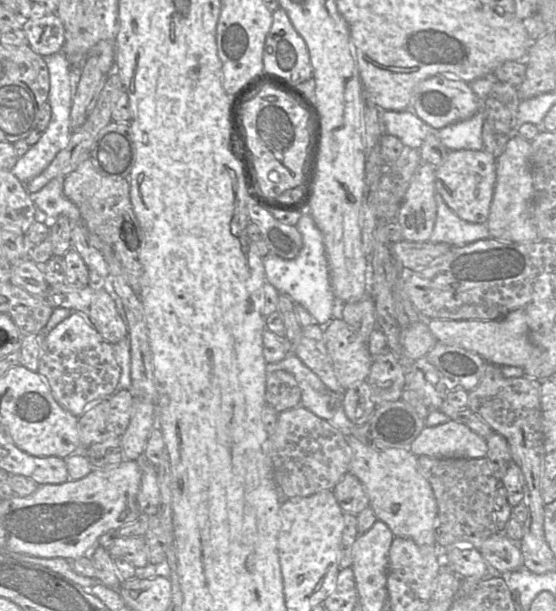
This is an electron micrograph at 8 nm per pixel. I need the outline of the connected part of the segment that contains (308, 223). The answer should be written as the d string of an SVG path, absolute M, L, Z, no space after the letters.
M309 212L303 213L297 225L303 240L298 256L287 260L275 254L263 258L266 281L272 284L279 294L287 294L295 303L303 305L314 317L316 324L326 326L337 313L337 300L330 282L329 264L324 239Z

